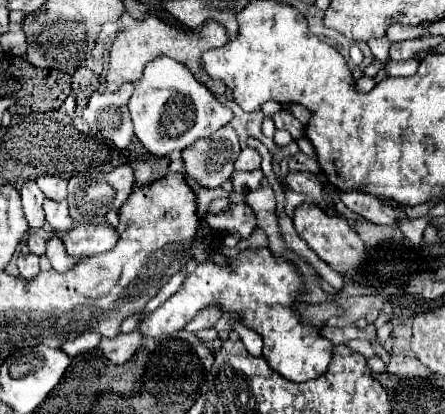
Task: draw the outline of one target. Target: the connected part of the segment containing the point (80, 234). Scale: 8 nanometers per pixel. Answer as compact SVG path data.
M106 223L78 225L78 227L72 227L62 237L66 253L72 255L74 259L86 259L86 257L106 253L116 245L116 241L118 241L116 231Z

